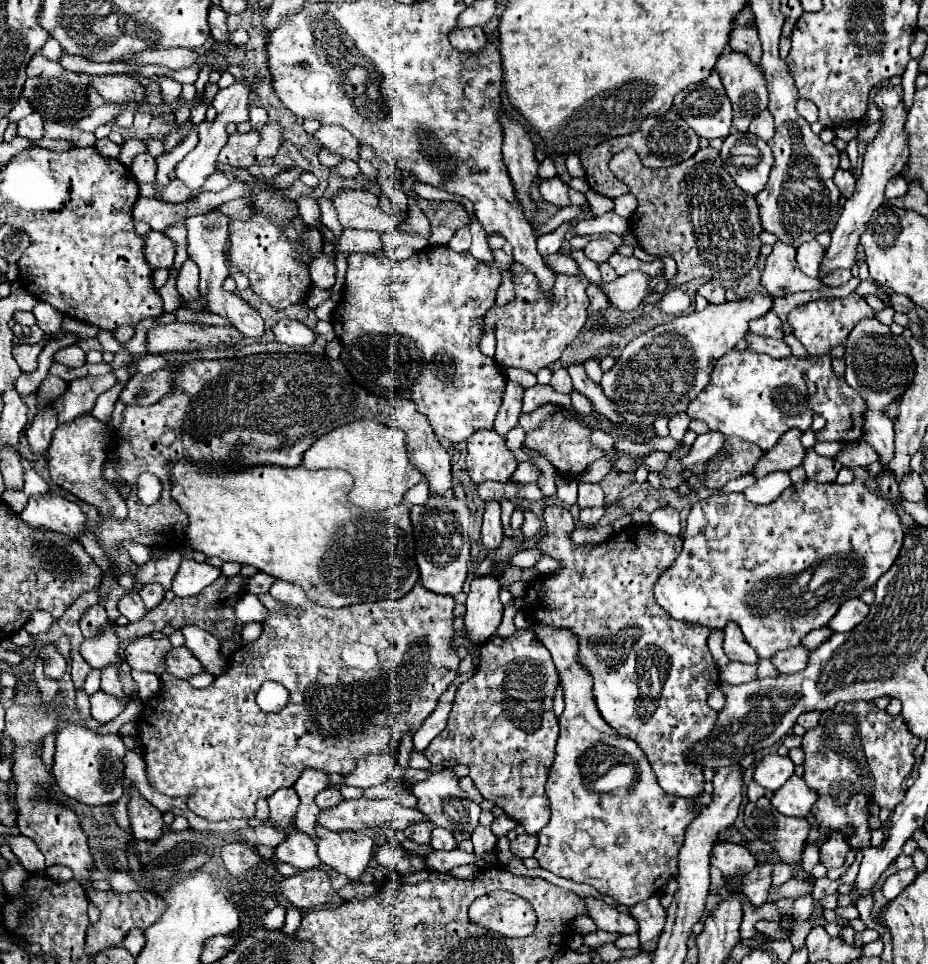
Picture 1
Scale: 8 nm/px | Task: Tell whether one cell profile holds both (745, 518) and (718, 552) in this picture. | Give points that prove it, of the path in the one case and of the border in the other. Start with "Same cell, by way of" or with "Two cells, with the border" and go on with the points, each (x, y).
Same cell, by way of (728, 559)

